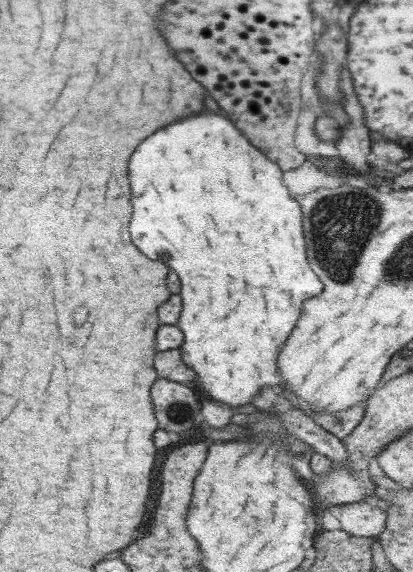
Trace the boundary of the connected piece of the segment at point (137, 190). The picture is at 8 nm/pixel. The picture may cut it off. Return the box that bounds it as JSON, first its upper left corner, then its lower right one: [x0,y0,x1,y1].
[132,113,322,411]

